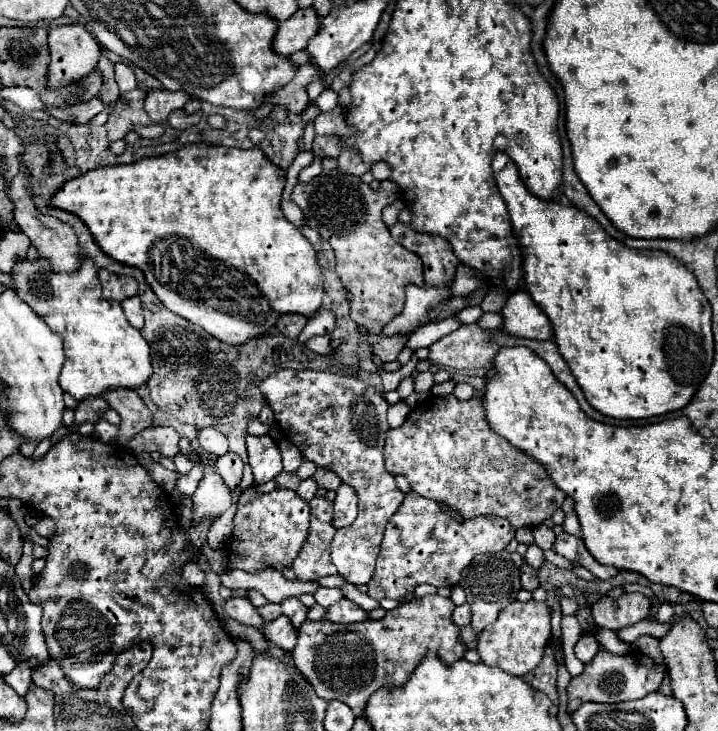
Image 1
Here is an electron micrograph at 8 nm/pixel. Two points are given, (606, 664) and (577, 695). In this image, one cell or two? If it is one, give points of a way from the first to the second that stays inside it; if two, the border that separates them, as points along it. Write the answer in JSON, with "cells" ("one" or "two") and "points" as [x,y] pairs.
{"cells":"one","points":[[577,693]]}

